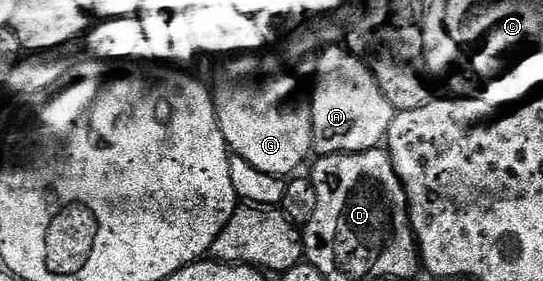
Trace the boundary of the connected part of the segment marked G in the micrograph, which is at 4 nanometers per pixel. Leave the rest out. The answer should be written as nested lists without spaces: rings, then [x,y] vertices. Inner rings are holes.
[[[243,54],[218,67],[213,79],[215,113],[223,141],[234,155],[267,175],[287,178],[312,155],[311,118],[308,109],[295,101],[296,77],[280,61],[271,58],[265,63],[259,58]]]

